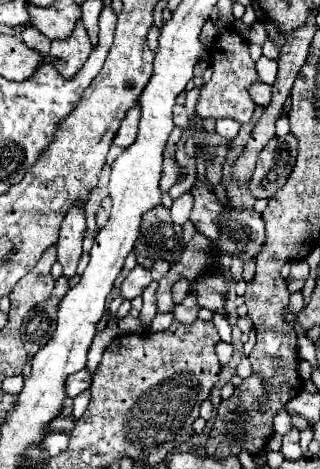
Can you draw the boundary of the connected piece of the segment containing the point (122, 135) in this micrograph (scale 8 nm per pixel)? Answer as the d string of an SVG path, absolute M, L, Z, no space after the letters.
M133 108L133 110L125 116L125 120L123 120L123 124L121 124L121 128L119 128L113 144L123 146L123 148L127 148L127 146L133 144L133 140L135 140L135 136L137 136L139 114L141 114L141 108Z

